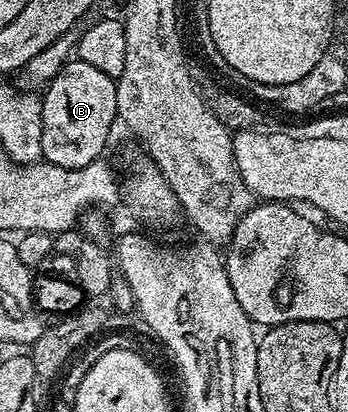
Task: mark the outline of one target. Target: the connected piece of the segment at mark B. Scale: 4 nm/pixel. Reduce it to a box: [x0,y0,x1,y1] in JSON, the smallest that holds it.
[40,59,117,169]

